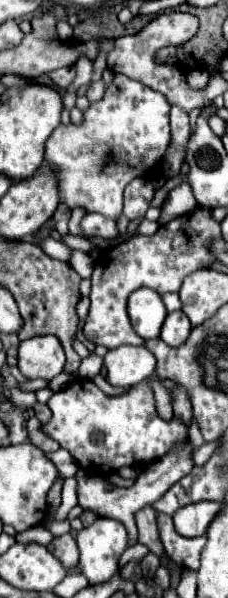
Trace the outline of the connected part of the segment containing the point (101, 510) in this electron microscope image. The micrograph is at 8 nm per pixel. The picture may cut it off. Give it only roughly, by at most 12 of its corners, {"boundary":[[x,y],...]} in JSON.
{"boundary":[[191,443],[145,469],[133,487],[77,471],[79,505],[127,527],[193,469]]}

